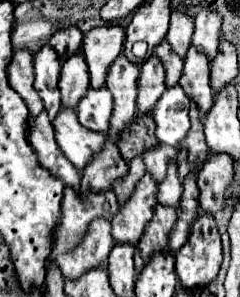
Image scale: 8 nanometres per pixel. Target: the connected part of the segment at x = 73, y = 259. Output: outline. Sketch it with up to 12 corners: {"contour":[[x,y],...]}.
{"contour":[[103,217],[89,223],[81,245],[57,257],[63,277],[105,267],[115,241]]}

